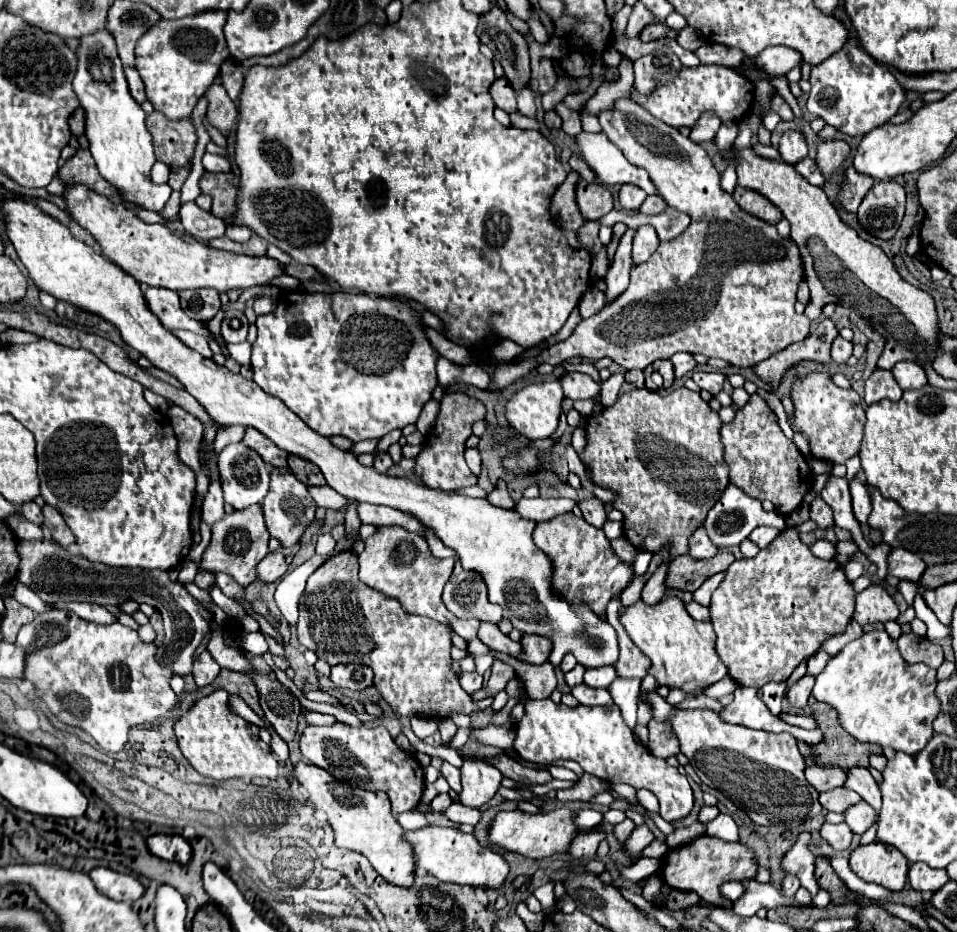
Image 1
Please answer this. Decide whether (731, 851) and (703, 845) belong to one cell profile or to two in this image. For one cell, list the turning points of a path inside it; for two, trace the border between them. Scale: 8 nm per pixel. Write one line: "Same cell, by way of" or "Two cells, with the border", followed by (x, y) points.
Same cell, by way of (710, 841)

